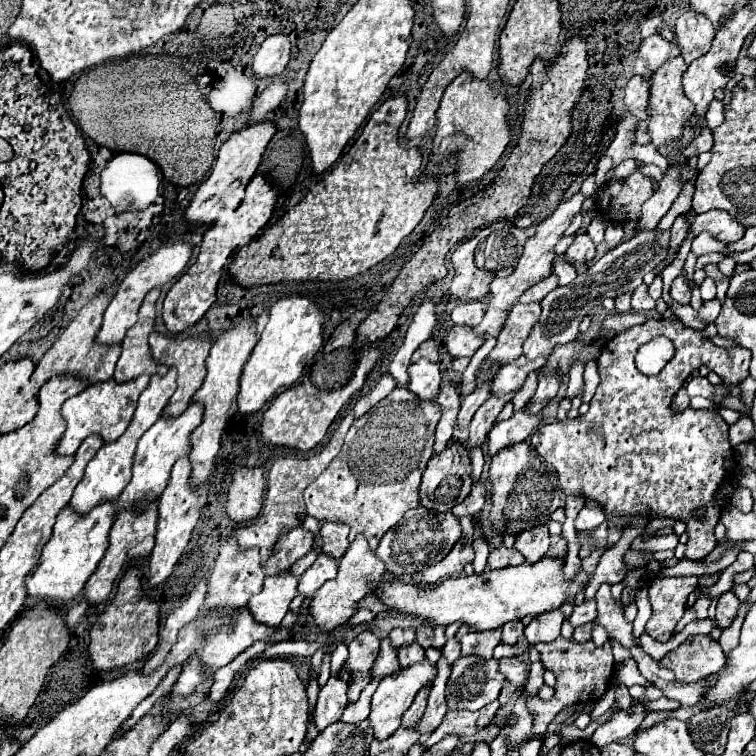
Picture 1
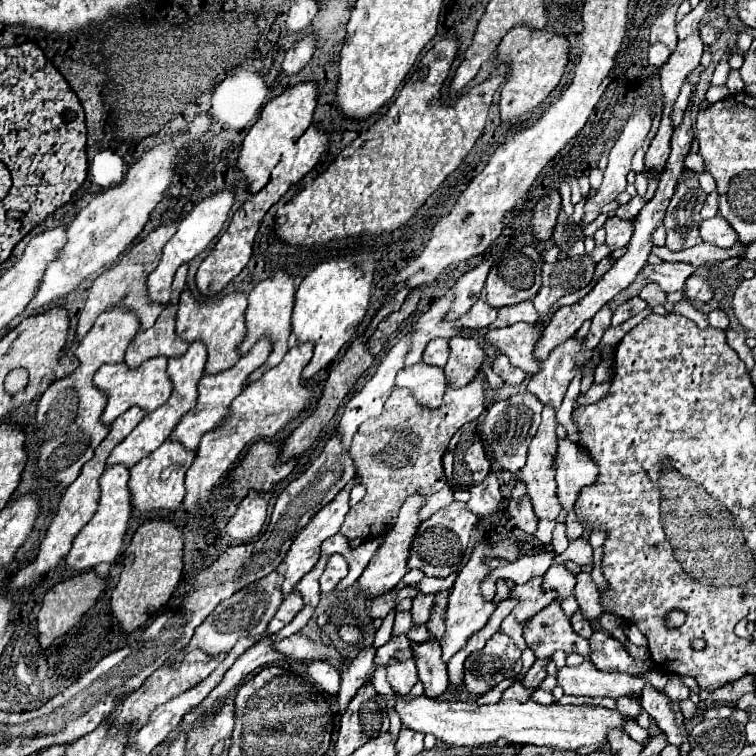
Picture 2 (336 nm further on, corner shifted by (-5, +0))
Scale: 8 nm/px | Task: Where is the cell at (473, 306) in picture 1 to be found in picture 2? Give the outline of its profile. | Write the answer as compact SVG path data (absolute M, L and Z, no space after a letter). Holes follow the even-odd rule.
M479 299L479 301L477 301L465 315L461 315L459 323L461 323L463 327L469 327L469 329L479 331L479 329L489 327L489 323L493 323L495 317L497 317L497 309L489 307L487 301Z

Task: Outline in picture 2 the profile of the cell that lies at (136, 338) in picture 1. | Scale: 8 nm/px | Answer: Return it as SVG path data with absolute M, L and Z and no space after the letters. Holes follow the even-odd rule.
M181 265L175 273L173 291L167 307L161 311L161 315L157 317L151 329L137 333L135 339L131 341L125 355L125 365L129 369L137 369L141 363L153 357L181 357L187 351L189 343L177 339L175 335L175 311L179 295L185 287L185 275L187 275L187 265Z

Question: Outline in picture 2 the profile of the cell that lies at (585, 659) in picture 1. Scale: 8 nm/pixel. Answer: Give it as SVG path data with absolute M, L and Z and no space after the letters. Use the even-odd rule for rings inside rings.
M555 601L547 605L541 613L549 615L537 617L523 633L527 645L535 651L537 659L549 659L555 651L565 651L567 655L579 653L585 659L591 657L589 641L573 631L569 619L563 615L561 607Z

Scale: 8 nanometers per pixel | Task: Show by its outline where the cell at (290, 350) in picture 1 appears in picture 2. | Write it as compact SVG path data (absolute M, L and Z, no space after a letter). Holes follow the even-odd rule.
M349 257L349 259L333 259L319 263L299 285L295 293L295 307L291 317L291 333L297 337L297 343L311 341L313 357L301 373L301 379L313 377L319 369L327 367L341 347L353 337L359 323L363 321L369 295L373 283L373 257ZM361 259L365 259L365 267L359 267Z

